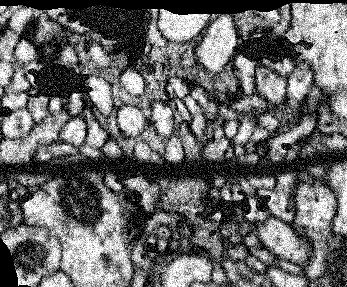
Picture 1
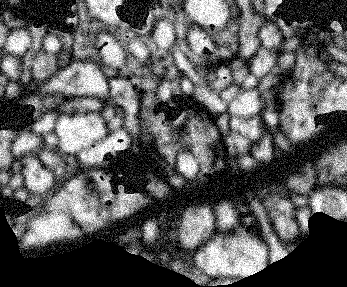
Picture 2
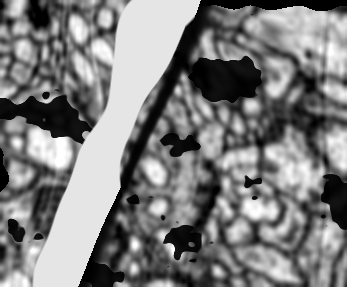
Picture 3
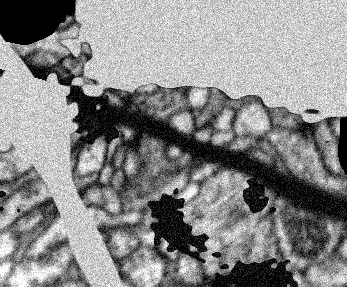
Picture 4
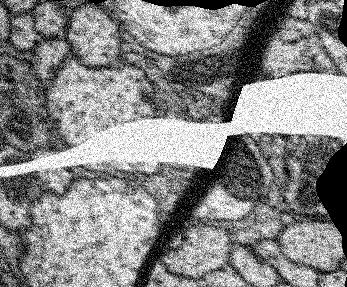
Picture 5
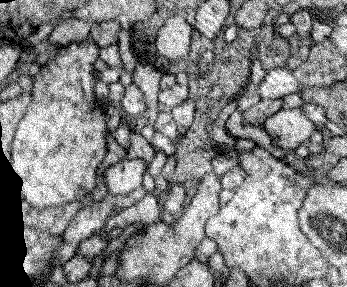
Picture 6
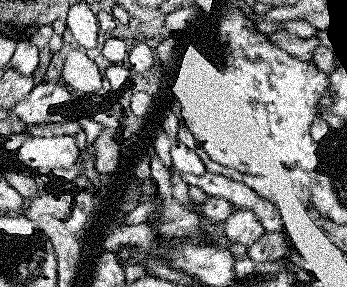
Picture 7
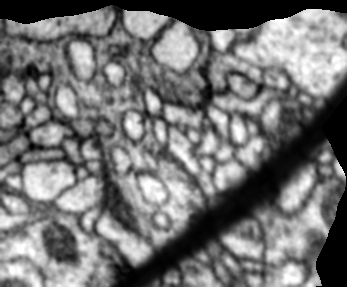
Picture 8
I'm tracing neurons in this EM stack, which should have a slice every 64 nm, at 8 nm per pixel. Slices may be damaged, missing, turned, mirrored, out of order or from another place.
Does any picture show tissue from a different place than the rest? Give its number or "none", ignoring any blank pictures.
5

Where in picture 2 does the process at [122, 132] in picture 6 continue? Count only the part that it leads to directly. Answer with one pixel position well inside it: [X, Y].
[263, 152]

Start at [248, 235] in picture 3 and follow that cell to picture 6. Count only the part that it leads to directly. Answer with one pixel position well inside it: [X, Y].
[93, 246]

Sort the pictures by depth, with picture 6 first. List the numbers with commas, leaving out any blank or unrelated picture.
6, 4, 7, 2, 8, 1, 3

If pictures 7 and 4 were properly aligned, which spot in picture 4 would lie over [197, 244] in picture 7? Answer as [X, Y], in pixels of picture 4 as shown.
[43, 252]

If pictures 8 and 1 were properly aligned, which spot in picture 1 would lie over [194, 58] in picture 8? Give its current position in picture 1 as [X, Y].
[229, 56]

